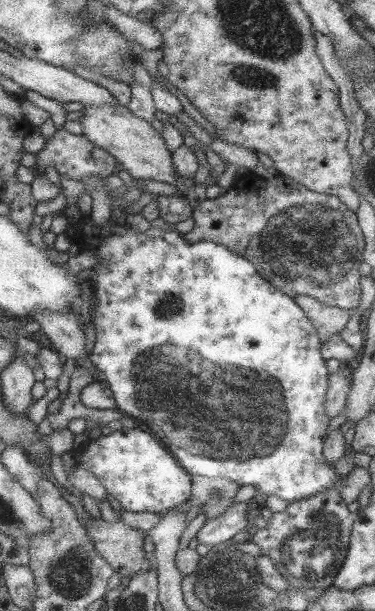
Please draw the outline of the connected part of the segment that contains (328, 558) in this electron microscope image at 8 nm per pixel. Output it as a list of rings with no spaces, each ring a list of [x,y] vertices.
[[[325,489],[311,497],[288,501],[283,510],[272,513],[263,528],[253,530],[247,540],[259,548],[262,556],[269,559],[289,588],[307,590],[319,586],[323,589],[332,584],[337,571],[344,564],[348,554],[348,538],[356,518],[357,514],[350,511],[339,497],[339,490]]]

